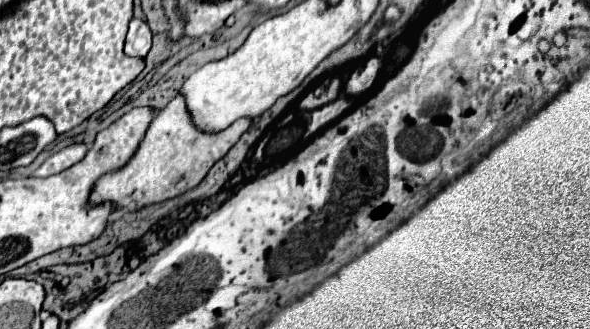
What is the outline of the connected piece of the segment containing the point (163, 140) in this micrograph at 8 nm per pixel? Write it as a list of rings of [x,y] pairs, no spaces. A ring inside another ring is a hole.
[[[175,97],[165,109],[157,111],[143,141],[139,143],[133,157],[117,171],[101,175],[89,195],[87,205],[95,207],[101,203],[113,203],[113,211],[125,209],[135,203],[135,209],[143,209],[153,203],[173,199],[193,187],[197,187],[207,171],[239,141],[239,137],[249,129],[251,121],[235,121],[229,129],[217,135],[197,133],[189,113],[185,113],[185,103]]]

